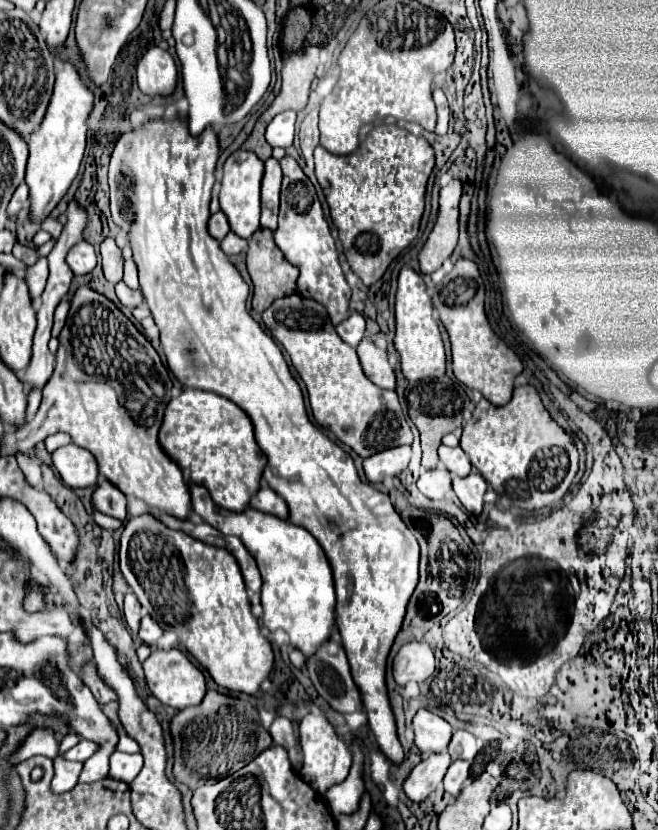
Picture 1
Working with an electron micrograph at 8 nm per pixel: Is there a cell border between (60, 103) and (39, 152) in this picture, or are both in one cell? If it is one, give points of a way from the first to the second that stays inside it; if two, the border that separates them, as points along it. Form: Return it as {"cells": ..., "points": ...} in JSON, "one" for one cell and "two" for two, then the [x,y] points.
{"cells":"one","points":[[44,152]]}

